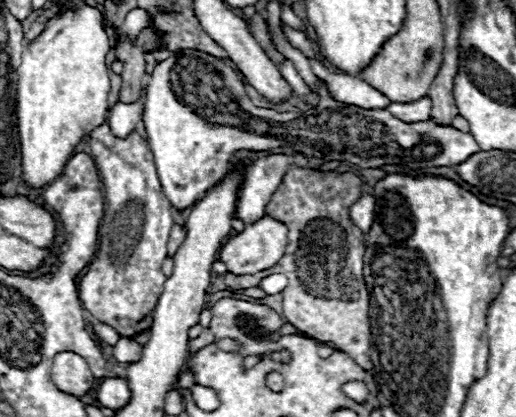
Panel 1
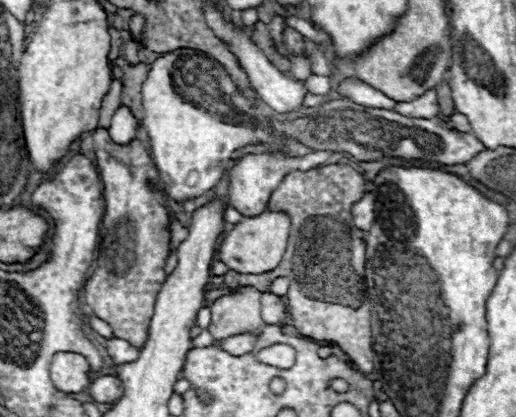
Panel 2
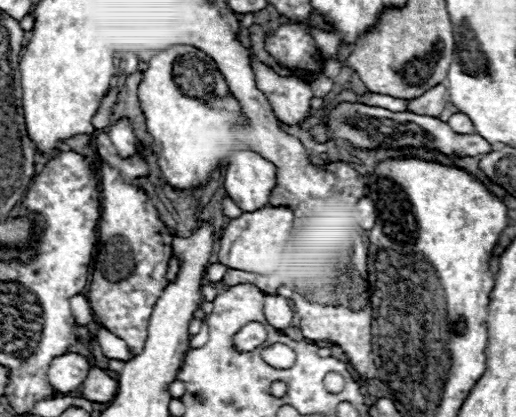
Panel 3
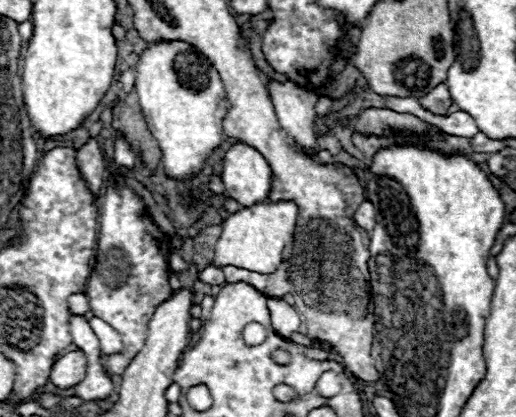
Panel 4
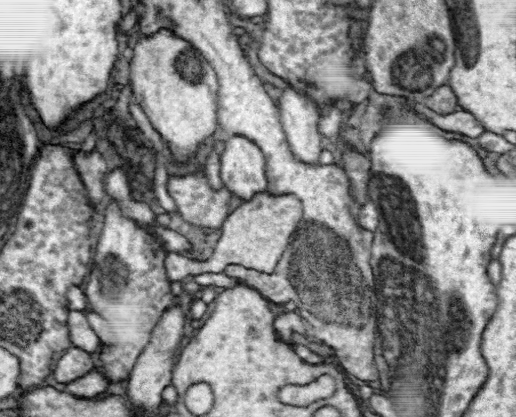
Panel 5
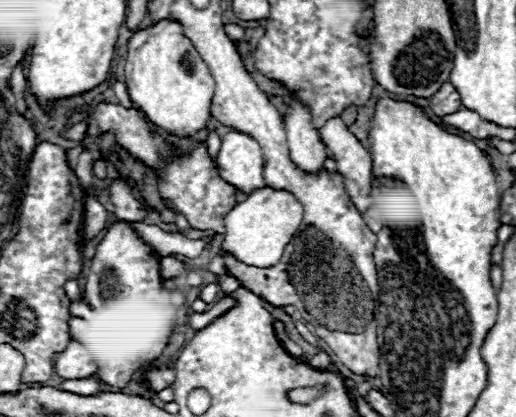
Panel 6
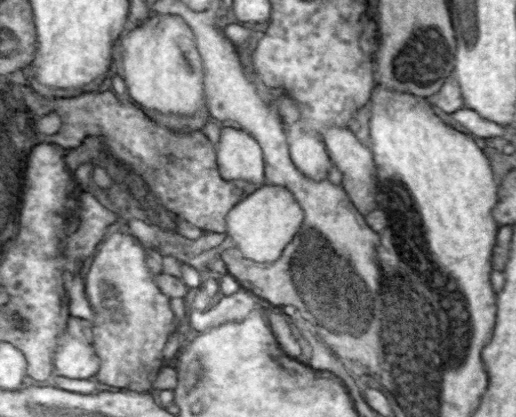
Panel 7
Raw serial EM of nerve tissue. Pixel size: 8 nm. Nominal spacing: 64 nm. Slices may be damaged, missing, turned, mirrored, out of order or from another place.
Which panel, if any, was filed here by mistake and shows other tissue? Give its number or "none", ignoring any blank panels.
none

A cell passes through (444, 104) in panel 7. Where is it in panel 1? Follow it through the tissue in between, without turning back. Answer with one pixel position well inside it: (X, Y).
(416, 112)

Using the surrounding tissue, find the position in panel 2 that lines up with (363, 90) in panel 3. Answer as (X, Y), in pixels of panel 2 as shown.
(363, 90)

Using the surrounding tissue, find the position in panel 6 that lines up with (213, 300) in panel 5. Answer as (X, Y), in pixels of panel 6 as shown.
(213, 300)

